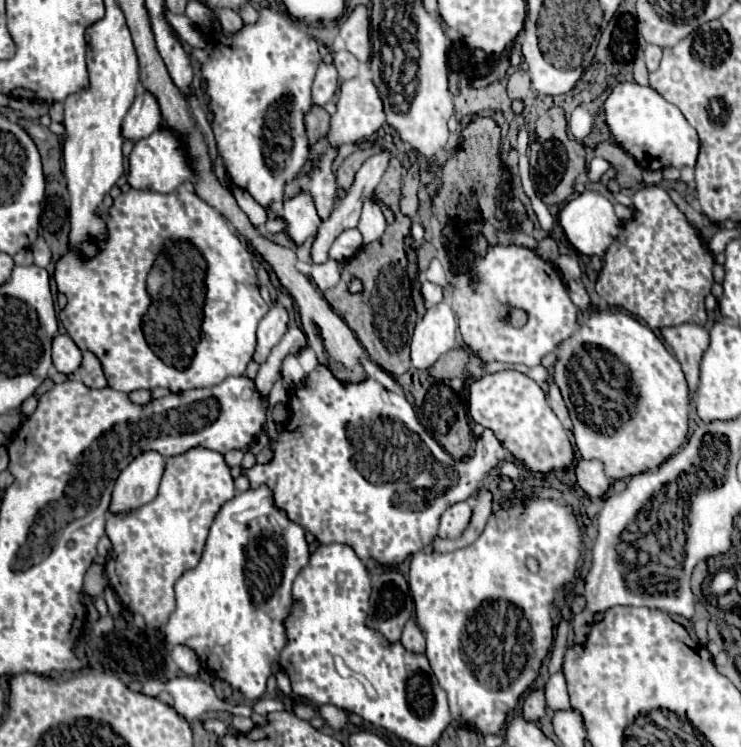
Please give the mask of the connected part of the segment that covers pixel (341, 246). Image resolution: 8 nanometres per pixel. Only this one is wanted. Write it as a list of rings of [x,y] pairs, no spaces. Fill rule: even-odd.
[[[349,229],[349,231],[343,231],[335,241],[333,241],[333,247],[329,251],[331,259],[335,261],[349,261],[353,255],[359,253],[359,249],[363,247],[363,237],[357,229]]]

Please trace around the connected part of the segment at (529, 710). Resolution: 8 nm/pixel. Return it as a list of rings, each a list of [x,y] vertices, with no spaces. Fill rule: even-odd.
[[[535,689],[525,697],[523,703],[523,717],[529,721],[537,721],[545,715],[545,691]]]

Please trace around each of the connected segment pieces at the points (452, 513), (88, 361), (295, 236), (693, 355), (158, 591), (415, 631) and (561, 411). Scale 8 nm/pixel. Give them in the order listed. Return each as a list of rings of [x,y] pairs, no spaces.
[[[455,503],[441,515],[439,523],[439,537],[443,539],[457,539],[471,519],[471,505],[469,503]]]
[[[83,351],[83,363],[81,363],[81,367],[77,369],[75,375],[87,387],[93,387],[93,389],[109,387],[109,383],[105,379],[105,373],[103,373],[103,367],[101,367],[101,361],[91,351]]]
[[[305,193],[285,201],[283,219],[285,219],[283,233],[291,239],[291,243],[295,243],[295,247],[301,247],[307,241],[307,237],[317,233],[317,227],[321,225],[321,219],[317,217],[313,201]]]
[[[683,323],[677,327],[661,329],[661,335],[671,345],[673,355],[681,363],[689,383],[689,393],[693,395],[699,383],[701,355],[709,347],[709,329],[695,323]]]
[[[193,447],[185,455],[165,459],[159,493],[151,503],[107,515],[107,537],[113,549],[107,557],[105,573],[111,587],[119,593],[123,607],[141,613],[151,627],[167,623],[175,611],[175,581],[199,563],[211,521],[233,495],[235,483],[225,457],[205,447]]]
[[[409,619],[409,623],[405,623],[403,635],[401,635],[401,643],[415,653],[423,653],[425,651],[425,635],[421,633],[421,629],[417,627],[415,619]]]
[[[549,381],[549,403],[551,403],[551,409],[553,409],[553,413],[559,417],[561,425],[563,425],[565,429],[571,429],[571,419],[569,419],[567,407],[565,407],[565,402],[559,387],[557,387],[553,381]]]

